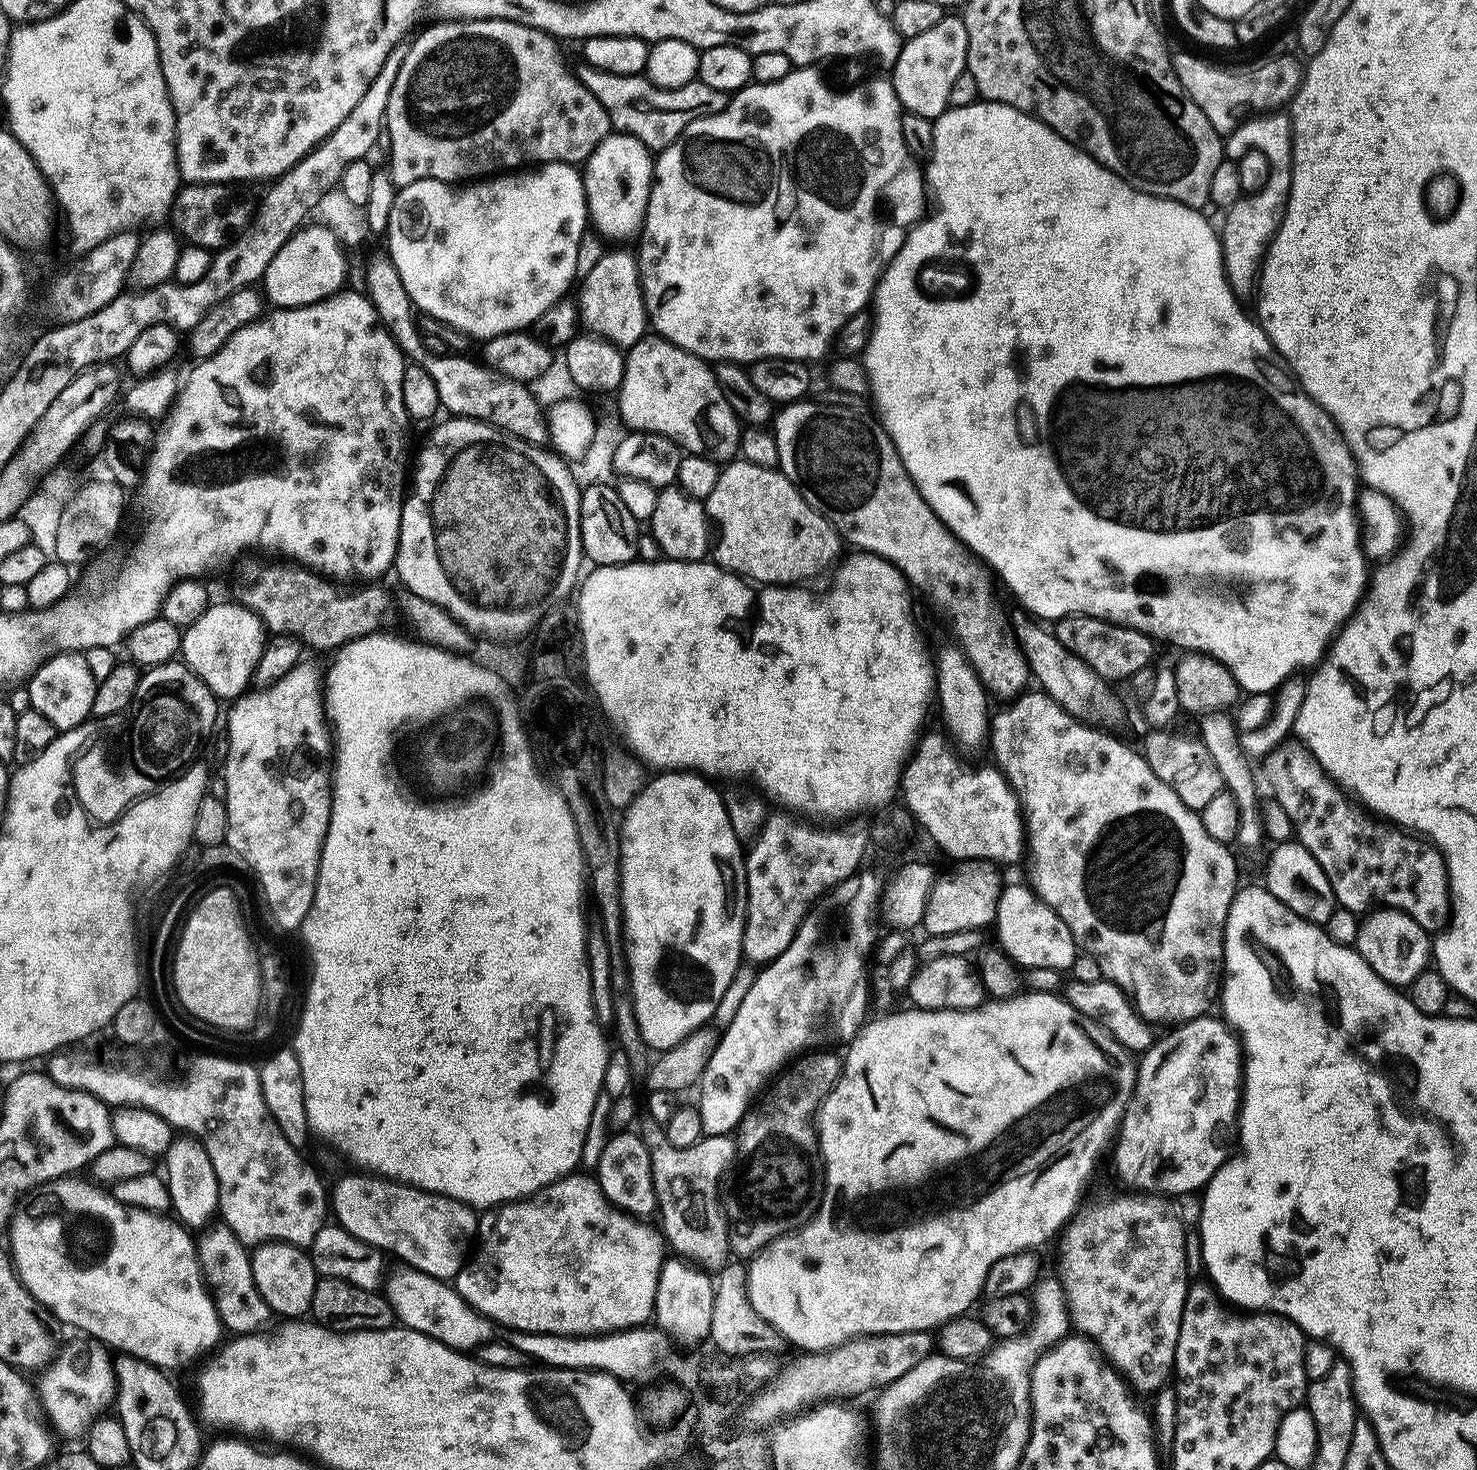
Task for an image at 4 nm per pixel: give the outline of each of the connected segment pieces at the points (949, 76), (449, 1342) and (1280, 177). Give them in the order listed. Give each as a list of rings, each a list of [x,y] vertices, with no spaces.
[[[945,14],[938,26],[926,30],[926,34],[905,39],[900,57],[891,69],[890,79],[896,97],[907,111],[922,114],[927,120],[948,111],[951,91],[958,76],[968,66],[968,39],[966,26],[959,15]]]
[[[399,1266],[387,1273],[382,1284],[382,1295],[390,1302],[397,1321],[403,1327],[426,1334],[447,1348],[455,1348],[465,1354],[479,1350],[493,1339],[494,1325],[488,1317],[468,1307],[451,1283],[436,1280],[430,1274],[416,1268]]]
[[[1258,114],[1240,124],[1226,140],[1229,149],[1247,150],[1257,148],[1266,154],[1270,162],[1270,178],[1262,190],[1241,195],[1233,208],[1227,209],[1222,228],[1222,251],[1224,253],[1224,275],[1237,298],[1245,298],[1257,291],[1261,279],[1268,247],[1280,229],[1288,207],[1288,195],[1292,189],[1292,122],[1284,114]]]

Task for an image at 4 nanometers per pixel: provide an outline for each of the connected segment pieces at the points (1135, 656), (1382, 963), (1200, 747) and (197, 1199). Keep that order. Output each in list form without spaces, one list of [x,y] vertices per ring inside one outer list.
[[[1062,616],[1054,624],[1056,640],[1070,654],[1082,658],[1086,666],[1090,666],[1109,682],[1124,680],[1135,672],[1140,672],[1152,660],[1153,637],[1137,628],[1127,628],[1124,624],[1111,624],[1109,620],[1099,620],[1097,616]]]
[[[1377,907],[1361,919],[1354,946],[1379,977],[1397,989],[1404,990],[1427,969],[1432,956],[1431,941],[1430,934],[1417,927],[1402,910]]]
[[[1152,730],[1147,734],[1149,736],[1145,738],[1144,748],[1142,747],[1144,759],[1148,761],[1150,770],[1154,770],[1158,779],[1166,782],[1166,786],[1170,786],[1170,790],[1178,794],[1178,798],[1187,808],[1204,808],[1206,802],[1210,802],[1210,798],[1214,798],[1214,794],[1218,794],[1225,787],[1218,766],[1200,738],[1190,740],[1186,736],[1175,736],[1172,730]]]
[[[180,1134],[164,1151],[162,1163],[162,1172],[166,1177],[168,1193],[172,1199],[171,1211],[175,1219],[189,1229],[201,1229],[217,1215],[220,1206],[220,1187],[214,1174],[214,1162],[210,1162],[210,1154],[206,1154],[202,1141],[194,1136]]]

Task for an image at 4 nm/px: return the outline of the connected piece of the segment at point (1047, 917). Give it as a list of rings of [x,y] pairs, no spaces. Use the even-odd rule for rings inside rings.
[[[1027,883],[1012,884],[1000,893],[1000,901],[996,903],[996,918],[994,929],[1000,935],[999,947],[1008,953],[1008,959],[1015,962],[1021,969],[1024,968],[1064,968],[1071,969],[1074,958],[1078,955],[1076,939],[1070,934],[1066,922],[1046,906],[1046,902],[1040,899]]]

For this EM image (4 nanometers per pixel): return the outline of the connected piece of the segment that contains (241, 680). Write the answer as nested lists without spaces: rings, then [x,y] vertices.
[[[237,602],[213,603],[189,628],[182,632],[182,660],[196,671],[196,676],[216,696],[239,698],[245,695],[248,683],[253,683],[256,667],[264,653],[266,629],[264,621],[252,611]]]

